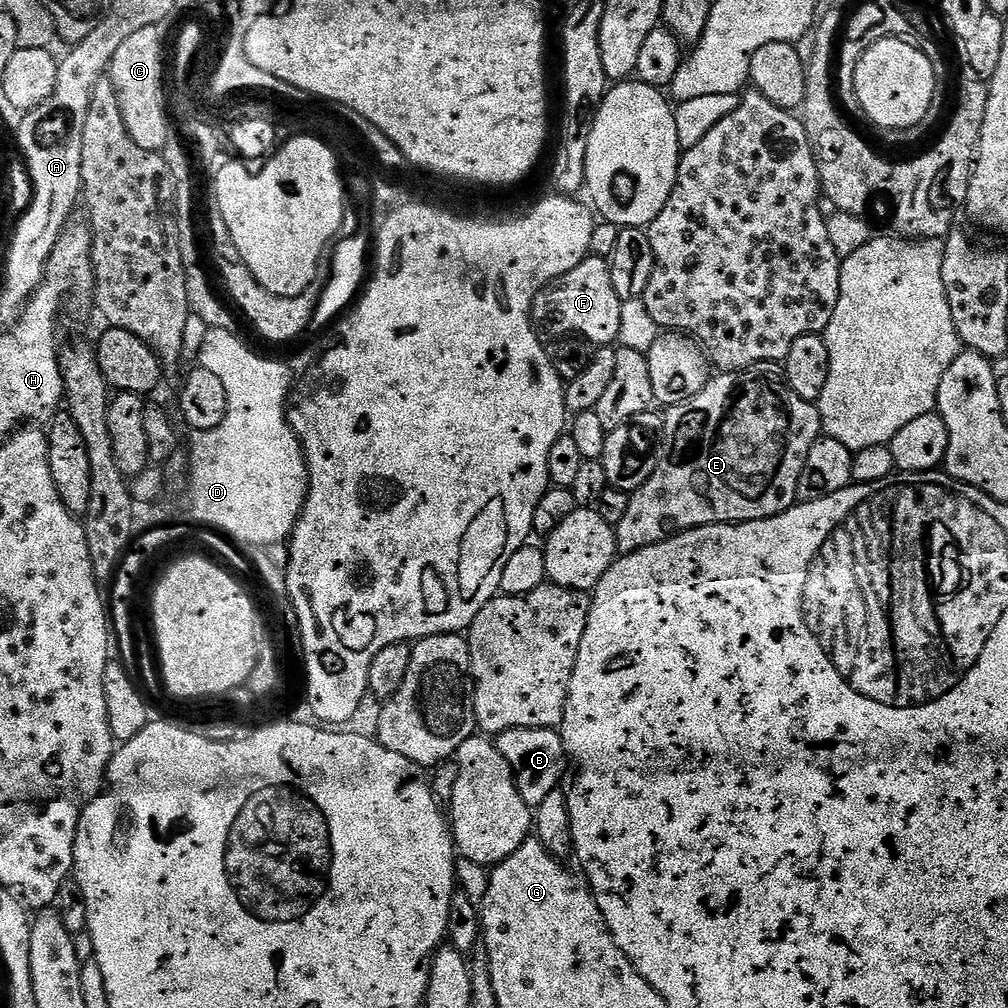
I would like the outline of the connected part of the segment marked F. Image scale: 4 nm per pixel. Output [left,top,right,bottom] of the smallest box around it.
[532,254,622,346]

